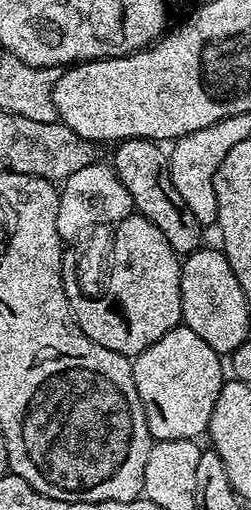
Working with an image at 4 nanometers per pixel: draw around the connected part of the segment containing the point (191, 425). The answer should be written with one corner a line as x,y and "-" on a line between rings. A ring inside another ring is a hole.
179,326
168,330
160,342
133,357
134,381
144,406
144,418
154,440
198,440
209,429
212,406
224,383
223,357
204,338

